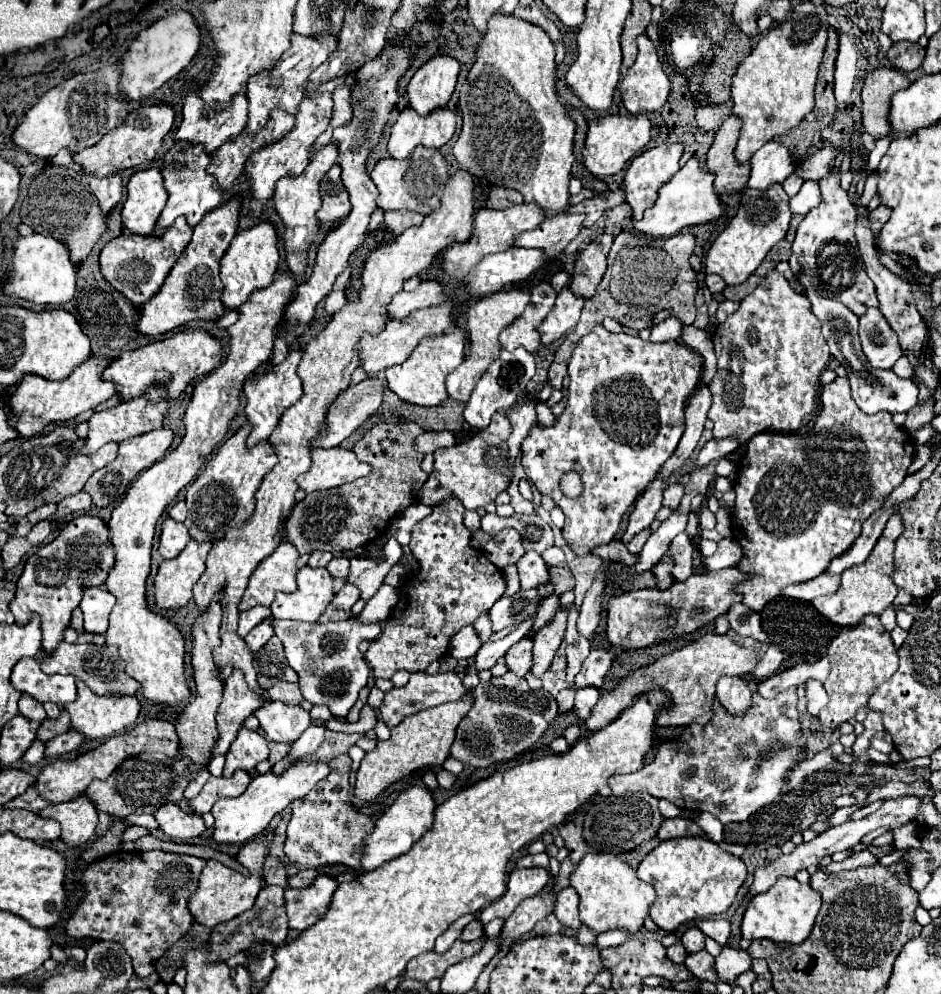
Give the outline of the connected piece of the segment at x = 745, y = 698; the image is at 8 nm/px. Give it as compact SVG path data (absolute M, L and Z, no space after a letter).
M720 678L716 696L732 716L742 716L752 702L752 692L742 678Z

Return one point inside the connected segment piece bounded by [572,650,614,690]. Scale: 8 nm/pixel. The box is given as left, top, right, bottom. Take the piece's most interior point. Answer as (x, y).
(596, 665)

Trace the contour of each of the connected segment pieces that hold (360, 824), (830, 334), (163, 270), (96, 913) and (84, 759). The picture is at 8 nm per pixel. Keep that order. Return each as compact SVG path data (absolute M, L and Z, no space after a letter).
M342 754L334 760L334 770L328 778L320 780L302 800L292 804L292 818L288 824L288 836L284 854L292 864L304 868L320 868L324 864L344 864L350 868L360 866L360 854L364 850L362 838L372 830L374 820L360 814L350 802L350 756Z
M814 288L804 290L806 298L810 300L810 310L812 314L822 322L822 336L826 344L830 346L830 354L846 368L848 380L852 386L852 398L858 402L858 408L864 410L866 414L876 414L876 412L890 412L890 414L906 414L908 412L908 400L916 400L918 390L912 380L904 380L896 376L892 370L876 370L868 366L868 360L864 358L860 338L858 338L858 316L850 312L844 304L840 304L834 298L826 298Z
M178 218L176 224L164 234L164 238L152 238L152 236L138 236L138 234L120 234L120 238L110 240L102 252L100 252L100 272L110 282L112 288L116 288L126 300L130 300L134 306L142 306L148 302L164 284L168 272L180 258L182 250L188 246L192 238L192 228L184 218Z
M120 852L94 862L86 872L82 882L86 884L86 898L66 924L66 934L72 938L92 938L92 940L114 940L124 944L128 956L132 958L134 974L146 978L154 972L156 960L172 948L192 926L192 914L188 912L188 898L196 892L198 878L206 860L168 852Z
M146 720L142 724L136 724L132 730L128 730L128 734L112 736L102 746L98 746L94 750L88 750L86 754L82 754L74 760L58 760L54 764L48 764L42 770L42 774L38 776L36 790L44 800L48 800L52 804L70 802L70 800L78 798L94 778L106 780L126 758L132 758L132 756L148 752L148 750L150 752L164 752L166 756L172 758L172 756L178 754L178 734L176 734L174 728L176 726L168 720Z

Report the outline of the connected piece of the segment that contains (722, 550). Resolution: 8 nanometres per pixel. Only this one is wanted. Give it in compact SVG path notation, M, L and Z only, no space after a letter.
M724 538L718 542L718 550L710 558L702 558L702 568L704 570L722 570L728 566L738 566L740 562L740 544L732 538Z

